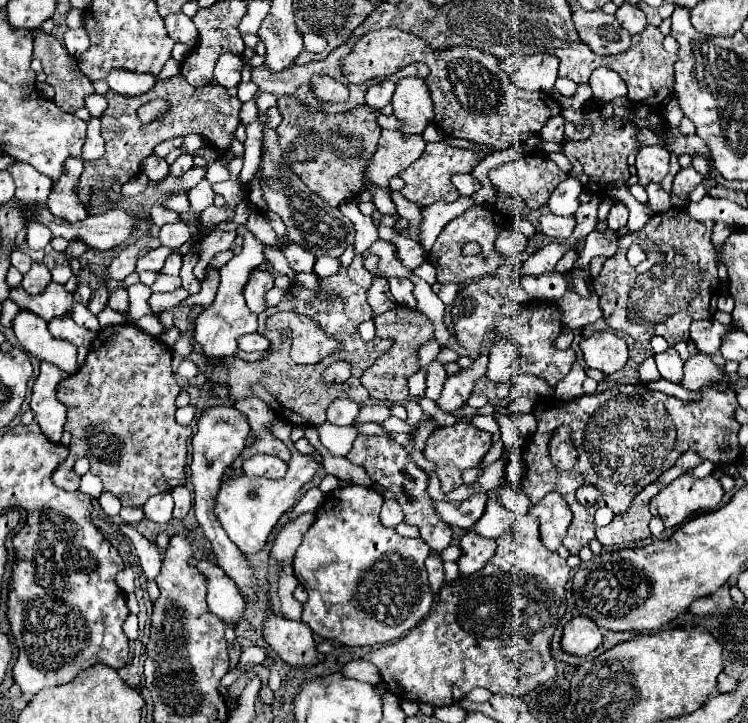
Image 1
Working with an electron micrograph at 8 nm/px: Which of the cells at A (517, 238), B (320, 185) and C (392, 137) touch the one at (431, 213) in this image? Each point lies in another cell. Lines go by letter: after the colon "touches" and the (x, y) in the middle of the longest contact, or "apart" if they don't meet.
A: apart
B: apart
C: apart

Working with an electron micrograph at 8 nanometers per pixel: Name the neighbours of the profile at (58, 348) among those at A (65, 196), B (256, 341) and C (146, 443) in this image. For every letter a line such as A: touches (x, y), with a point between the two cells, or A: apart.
A: apart
B: apart
C: touches (75, 371)

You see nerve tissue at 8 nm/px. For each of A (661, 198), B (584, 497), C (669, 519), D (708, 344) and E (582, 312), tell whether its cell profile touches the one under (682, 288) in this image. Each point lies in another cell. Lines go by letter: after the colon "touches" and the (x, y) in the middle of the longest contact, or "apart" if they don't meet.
A: touches (664, 211)
B: apart
C: apart
D: touches (693, 321)
E: touches (598, 297)

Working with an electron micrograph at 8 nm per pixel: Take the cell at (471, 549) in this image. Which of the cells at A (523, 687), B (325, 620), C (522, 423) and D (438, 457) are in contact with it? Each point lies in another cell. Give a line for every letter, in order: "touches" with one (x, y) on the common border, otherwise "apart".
A: touches (484, 564)
B: apart
C: apart
D: apart

